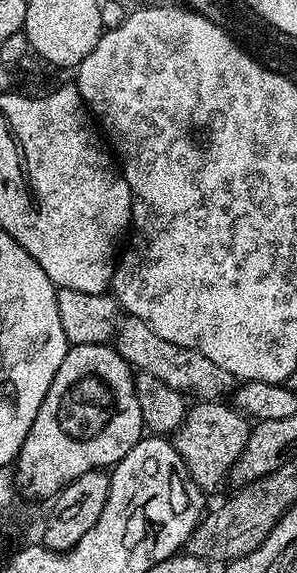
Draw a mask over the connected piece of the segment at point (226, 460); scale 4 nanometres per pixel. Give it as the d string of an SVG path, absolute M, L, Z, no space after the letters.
M198 401L187 410L184 421L172 436L176 453L186 466L186 472L203 493L214 491L223 482L227 482L232 465L244 451L248 443L251 420L233 405L224 405L222 401Z

